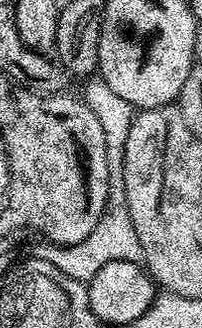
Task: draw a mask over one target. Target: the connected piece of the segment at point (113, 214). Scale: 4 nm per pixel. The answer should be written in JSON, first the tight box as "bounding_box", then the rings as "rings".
{"bounding_box":[37,169,143,283],"rings":[[[109,169],[109,175],[111,176],[111,186],[107,192],[107,209],[101,215],[97,227],[93,227],[93,235],[89,235],[89,239],[81,239],[81,243],[76,245],[43,243],[40,244],[40,249],[37,249],[38,256],[53,263],[53,267],[57,267],[57,271],[84,283],[90,281],[91,276],[105,263],[110,261],[142,262],[143,259],[137,231],[133,231],[133,219],[129,219],[125,187],[123,186],[123,169]]]}

